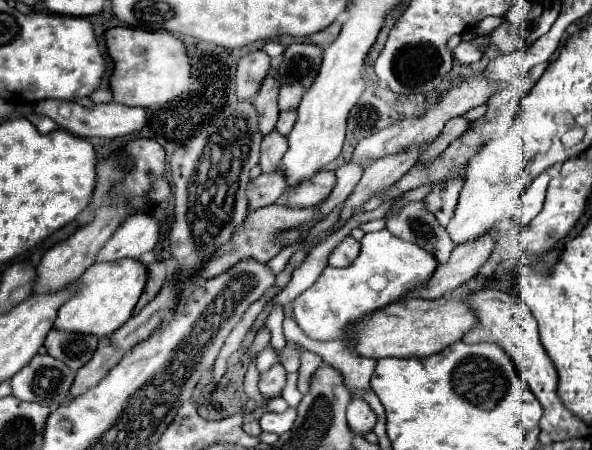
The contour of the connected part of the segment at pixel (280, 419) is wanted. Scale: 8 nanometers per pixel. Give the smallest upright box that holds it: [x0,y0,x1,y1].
[260,408,296,434]

